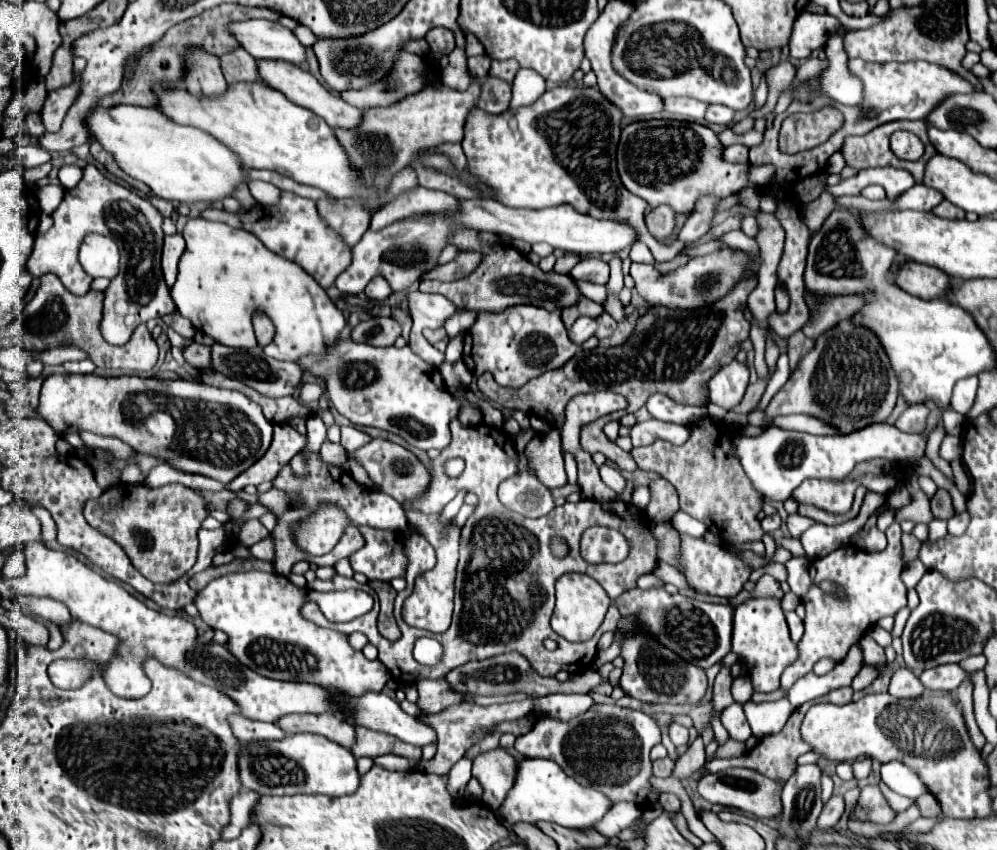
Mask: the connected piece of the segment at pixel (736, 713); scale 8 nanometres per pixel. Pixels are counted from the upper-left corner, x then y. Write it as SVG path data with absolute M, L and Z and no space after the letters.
M730 704L722 714L720 714L720 720L724 724L724 728L728 730L728 734L734 738L734 740L740 740L740 742L746 742L750 736L752 736L752 730L748 726L748 720L746 720L746 714L742 710L740 704Z

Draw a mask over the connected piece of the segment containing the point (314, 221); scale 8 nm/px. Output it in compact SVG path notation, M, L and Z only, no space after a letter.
M282 192L280 202L274 208L264 208L262 214L258 212L258 206L256 206L242 216L234 216L234 214L228 214L224 210L216 210L216 208L204 210L202 216L208 220L226 222L230 226L244 228L244 230L256 234L262 240L262 244L266 244L268 250L272 250L274 254L302 266L308 274L314 276L314 280L322 288L332 286L336 276L346 270L352 261L352 248L346 246L342 242L342 238L334 230L330 230L326 226L326 222L318 216L316 202L312 202L308 198L294 196L292 192Z

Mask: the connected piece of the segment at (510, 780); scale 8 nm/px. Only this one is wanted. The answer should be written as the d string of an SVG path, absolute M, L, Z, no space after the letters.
M496 748L474 758L472 776L478 778L478 782L484 788L482 802L494 812L500 810L508 790L514 786L516 772L518 760L504 748Z

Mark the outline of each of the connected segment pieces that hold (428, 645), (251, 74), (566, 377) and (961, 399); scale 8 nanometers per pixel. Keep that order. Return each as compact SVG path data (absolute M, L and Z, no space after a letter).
M418 638L414 644L414 658L424 666L436 666L442 662L442 644L434 638Z
M238 48L230 54L224 54L220 58L220 64L222 64L222 72L224 72L224 78L228 84L260 82L258 62L244 48Z
M744 280L734 288L726 298L716 302L712 308L700 308L700 310L668 310L668 308L648 308L644 316L638 318L636 332L632 338L618 348L594 348L590 352L580 350L568 364L562 368L544 372L542 376L528 382L524 388L500 388L490 372L484 372L478 378L478 388L484 392L486 398L498 402L500 406L522 410L526 414L542 416L552 428L560 430L560 424L564 424L564 408L568 400L572 400L578 394L588 394L594 390L612 390L628 400L628 408L605 415L586 424L580 430L580 438L584 444L584 450L588 454L602 452L606 458L610 458L618 468L622 470L636 470L636 462L632 460L630 452L624 452L614 442L606 438L602 432L604 424L612 420L620 420L628 412L636 412L644 406L650 394L662 392L668 394L672 400L680 404L692 404L702 406L708 402L708 392L702 388L702 384L708 384L708 380L728 362L736 358L740 352L740 344L748 340L750 322L744 318L746 300L750 292L756 288L756 280Z
M972 376L972 378L966 378L966 380L960 380L954 388L954 396L952 396L952 402L950 406L960 412L960 414L966 414L972 404L974 404L974 398L976 398L976 388L978 388L978 378Z

